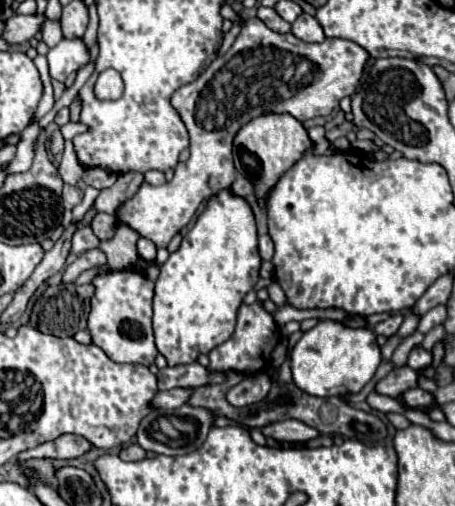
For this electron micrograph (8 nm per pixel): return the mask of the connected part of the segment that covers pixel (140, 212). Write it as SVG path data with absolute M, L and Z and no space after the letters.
M257 17L249 19L245 27L241 29L241 33L237 35L233 47L225 53L225 57L221 57L219 61L213 61L209 69L201 77L197 77L197 81L183 85L171 97L173 107L179 111L183 123L187 125L187 131L191 137L191 143L189 143L191 157L185 163L179 163L175 167L175 175L169 183L161 187L143 183L129 201L117 207L115 211L117 221L121 225L131 227L141 237L151 239L157 247L167 247L171 237L179 233L183 227L187 227L187 223L191 221L191 217L195 215L195 211L205 199L209 199L211 195L229 187L235 181L235 167L233 167L233 155L231 155L233 137L247 121L265 113L291 113L299 121L313 119L319 115L329 115L343 97L349 97L355 93L367 59L369 59L369 53L353 41L325 39L323 43L305 43L293 37L293 33L281 35L281 33L271 31Z

